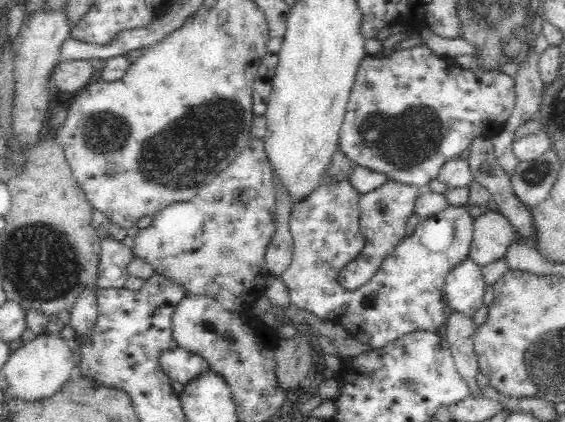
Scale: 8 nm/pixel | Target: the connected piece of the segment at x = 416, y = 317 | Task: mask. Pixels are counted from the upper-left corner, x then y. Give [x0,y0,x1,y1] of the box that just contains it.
[280,179,473,349]

